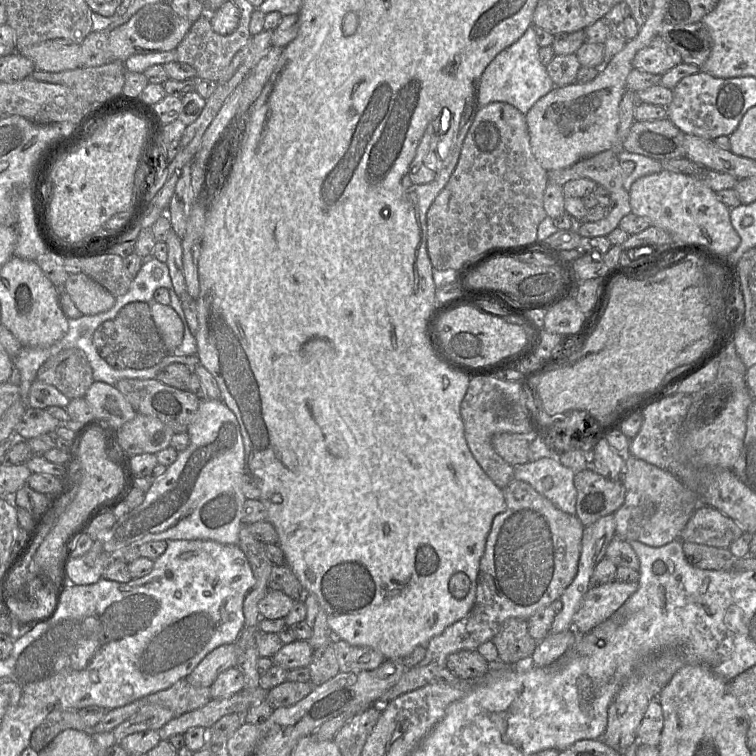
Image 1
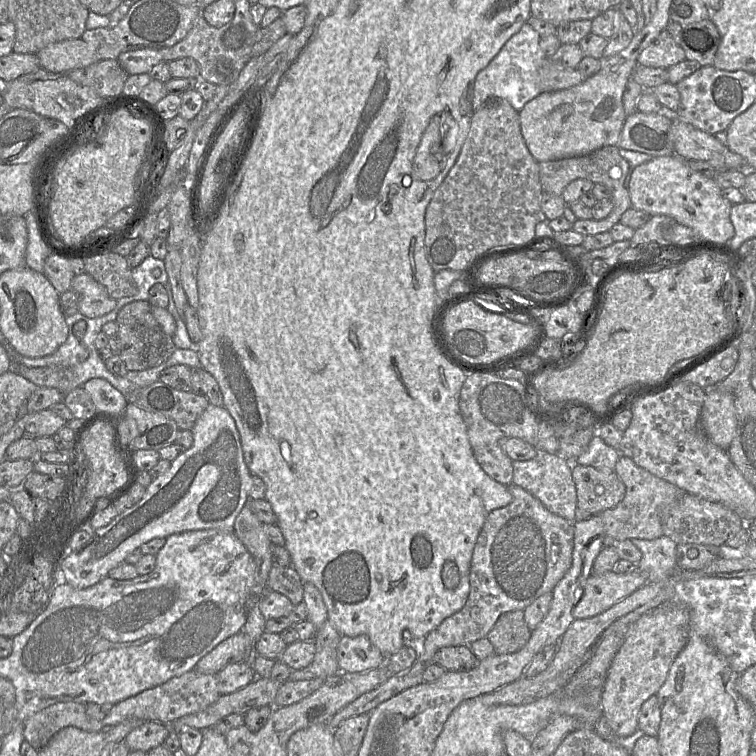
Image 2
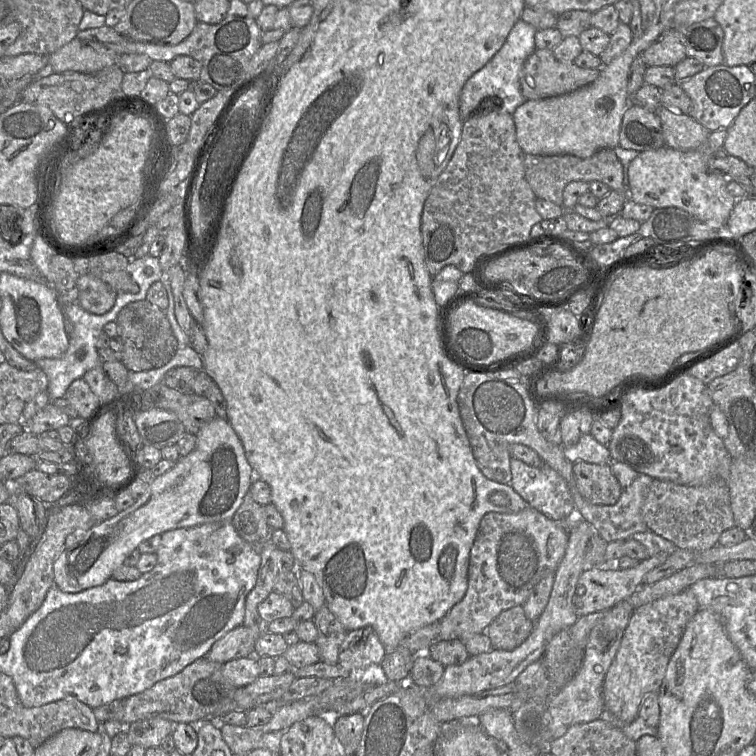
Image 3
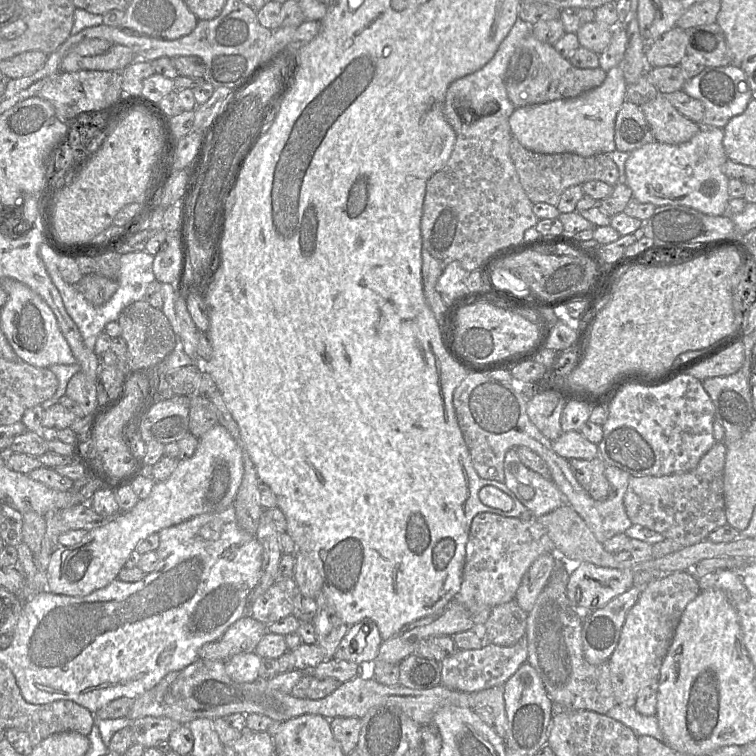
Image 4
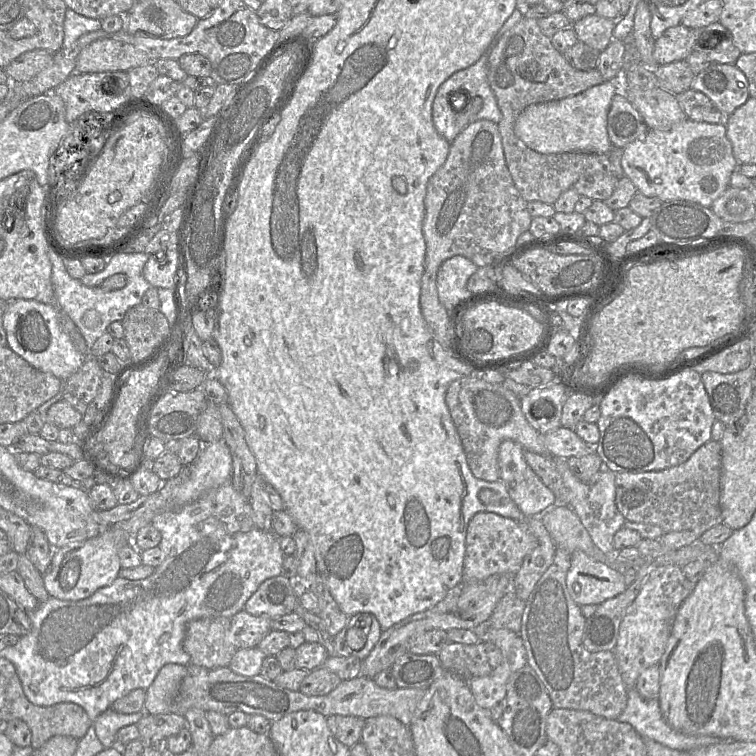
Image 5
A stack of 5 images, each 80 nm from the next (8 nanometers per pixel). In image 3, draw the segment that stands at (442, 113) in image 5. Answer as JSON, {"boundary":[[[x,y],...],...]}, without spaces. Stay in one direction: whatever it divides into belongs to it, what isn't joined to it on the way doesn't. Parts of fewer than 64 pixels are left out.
{"boundary":[[[519,19],[510,30],[504,44],[496,54],[484,67],[467,79],[461,90],[459,100],[459,112],[463,122],[477,109],[497,105],[498,100],[489,97],[500,97],[503,100],[506,112],[511,115],[513,115],[517,107],[527,100],[521,92],[520,73],[524,62],[536,49],[535,32],[536,29],[532,25]]]}

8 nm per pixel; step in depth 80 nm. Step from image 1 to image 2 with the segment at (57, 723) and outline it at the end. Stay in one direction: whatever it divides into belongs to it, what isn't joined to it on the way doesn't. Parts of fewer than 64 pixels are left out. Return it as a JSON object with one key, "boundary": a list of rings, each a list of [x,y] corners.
{"boundary":[[[63,702],[27,718],[23,723],[23,737],[34,749],[41,750],[65,727],[76,727],[87,732],[103,730],[101,721],[88,717],[85,704]]]}

